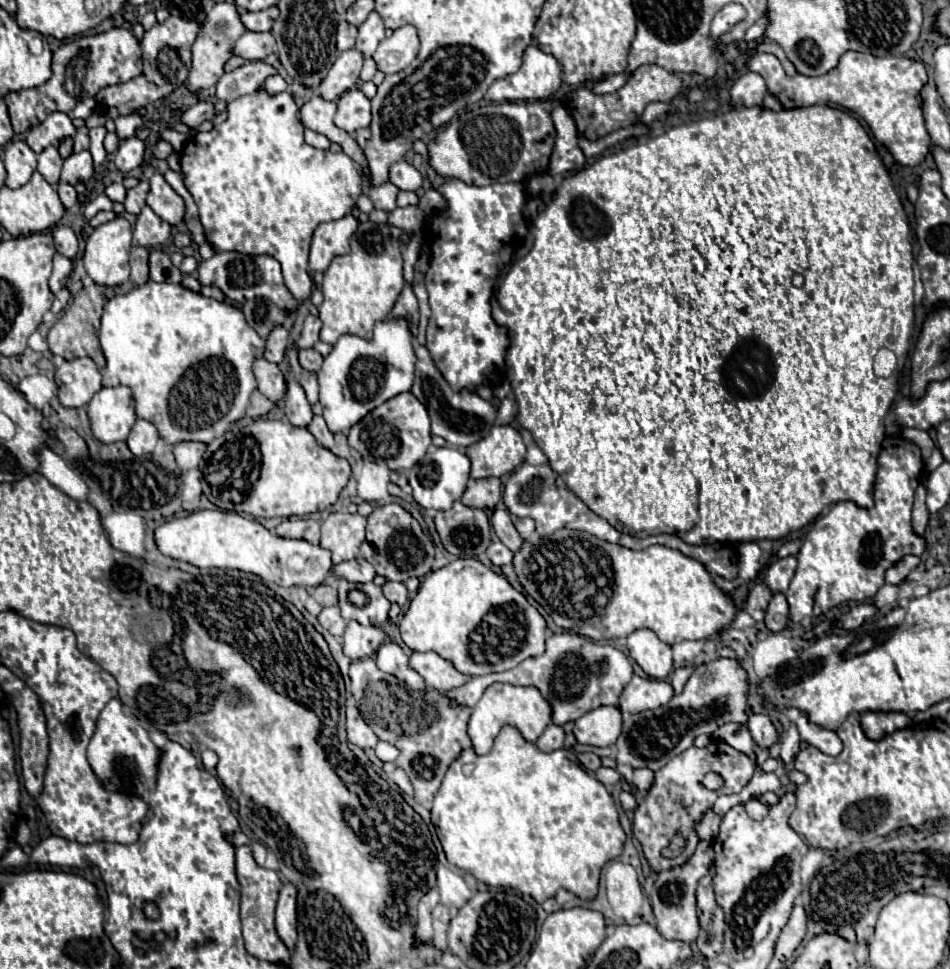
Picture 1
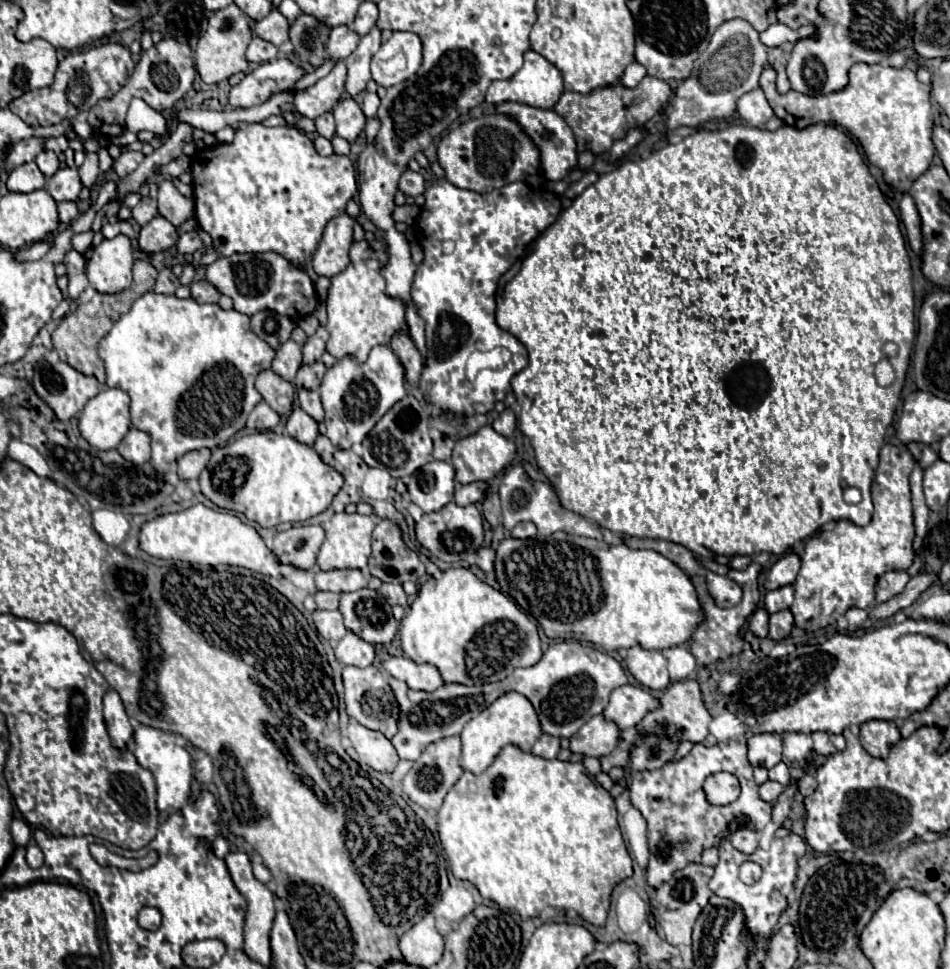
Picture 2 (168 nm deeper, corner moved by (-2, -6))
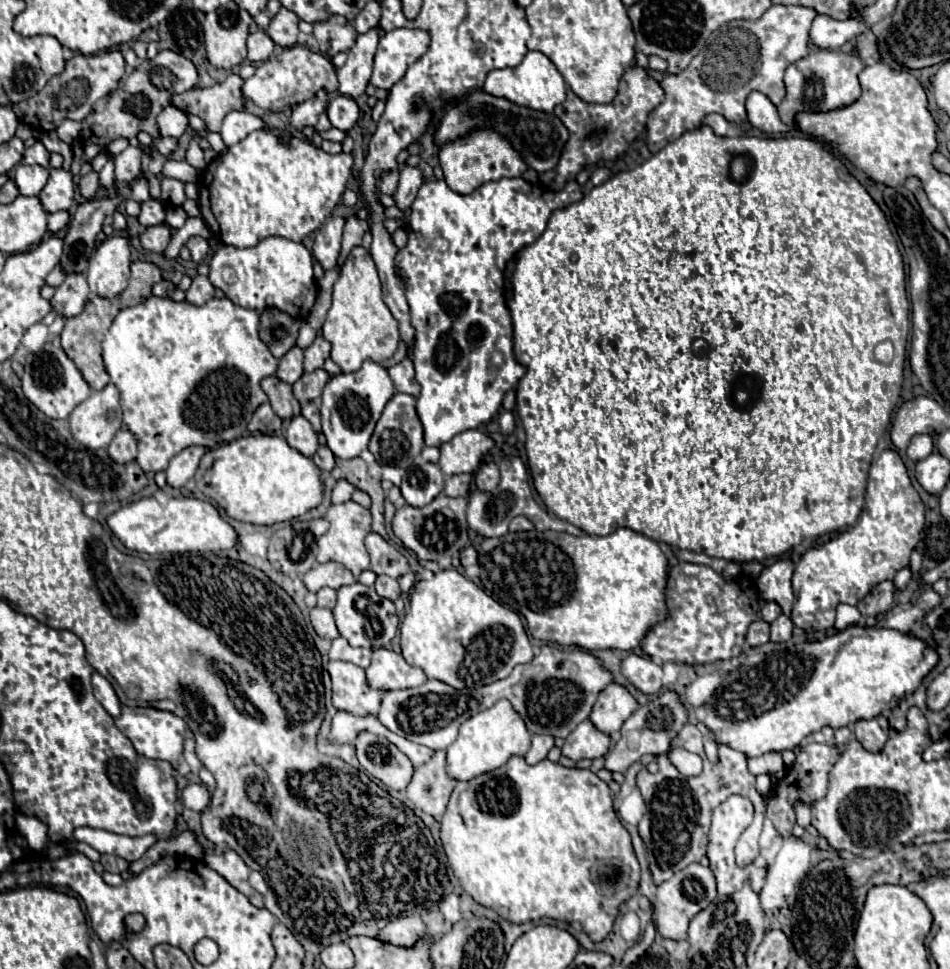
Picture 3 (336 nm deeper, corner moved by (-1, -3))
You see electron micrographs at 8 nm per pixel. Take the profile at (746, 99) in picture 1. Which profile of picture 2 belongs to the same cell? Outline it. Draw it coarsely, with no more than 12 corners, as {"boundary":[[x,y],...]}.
{"boundary":[[758,87],[738,99],[738,115],[752,127],[778,129],[764,91]]}

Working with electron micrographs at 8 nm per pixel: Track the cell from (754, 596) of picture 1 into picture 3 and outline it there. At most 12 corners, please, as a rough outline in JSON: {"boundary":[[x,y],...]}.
{"boundary":[[757,620],[749,626],[745,644],[755,648],[769,642],[769,624]]}

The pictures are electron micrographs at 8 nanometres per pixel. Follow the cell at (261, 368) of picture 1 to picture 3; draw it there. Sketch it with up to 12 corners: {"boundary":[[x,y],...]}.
{"boundary":[[277,376],[261,380],[269,404],[279,418],[301,414],[291,384]]}

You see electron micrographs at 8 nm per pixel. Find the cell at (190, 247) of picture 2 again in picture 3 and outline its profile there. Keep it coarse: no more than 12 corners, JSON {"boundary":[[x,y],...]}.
{"boundary":[[201,236],[189,238],[187,246],[197,264],[209,256],[209,242]]}

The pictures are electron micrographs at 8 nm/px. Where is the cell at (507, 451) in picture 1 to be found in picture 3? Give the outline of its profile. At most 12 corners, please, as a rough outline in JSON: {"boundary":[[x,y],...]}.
{"boundary":[[465,430],[439,448],[447,478],[473,474],[493,440]]}

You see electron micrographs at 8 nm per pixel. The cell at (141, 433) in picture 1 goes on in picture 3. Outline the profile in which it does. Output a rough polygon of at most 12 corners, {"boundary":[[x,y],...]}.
{"boundary":[[119,430],[107,452],[113,462],[133,462],[137,444],[133,434]]}

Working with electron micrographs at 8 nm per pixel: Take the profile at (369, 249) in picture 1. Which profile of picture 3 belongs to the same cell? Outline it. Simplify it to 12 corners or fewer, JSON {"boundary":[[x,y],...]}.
{"boundary":[[371,254],[341,266],[323,322],[331,360],[355,372],[383,362],[399,324]]}

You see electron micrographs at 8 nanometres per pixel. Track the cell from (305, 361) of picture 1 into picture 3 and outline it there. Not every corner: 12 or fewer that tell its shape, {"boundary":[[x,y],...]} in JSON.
{"boundary":[[325,370],[303,374],[293,384],[295,398],[317,400],[327,384]]}

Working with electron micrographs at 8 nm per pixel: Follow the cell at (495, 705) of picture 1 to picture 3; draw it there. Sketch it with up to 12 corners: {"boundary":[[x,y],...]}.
{"boundary":[[507,700],[461,724],[447,774],[471,780],[525,756],[531,732]]}

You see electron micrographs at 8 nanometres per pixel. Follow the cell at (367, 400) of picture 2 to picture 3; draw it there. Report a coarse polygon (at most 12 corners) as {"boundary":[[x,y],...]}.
{"boundary":[[381,364],[333,376],[321,422],[337,458],[357,458],[393,396]]}

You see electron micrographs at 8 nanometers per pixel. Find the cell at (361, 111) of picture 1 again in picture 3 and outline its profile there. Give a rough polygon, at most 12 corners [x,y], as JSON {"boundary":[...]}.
{"boundary":[[331,98],[327,116],[335,128],[347,132],[359,118],[353,98]]}

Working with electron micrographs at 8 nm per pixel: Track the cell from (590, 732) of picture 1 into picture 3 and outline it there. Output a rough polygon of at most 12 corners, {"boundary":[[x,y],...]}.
{"boundary":[[585,720],[561,754],[575,762],[603,758],[611,738]]}

